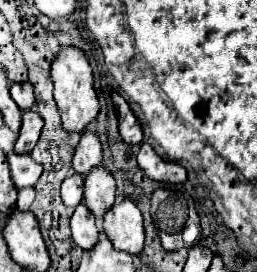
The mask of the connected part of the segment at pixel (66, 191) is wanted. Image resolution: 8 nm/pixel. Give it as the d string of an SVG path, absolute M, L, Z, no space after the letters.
M73 174L63 180L61 184L61 198L65 206L75 208L83 200L83 176Z

